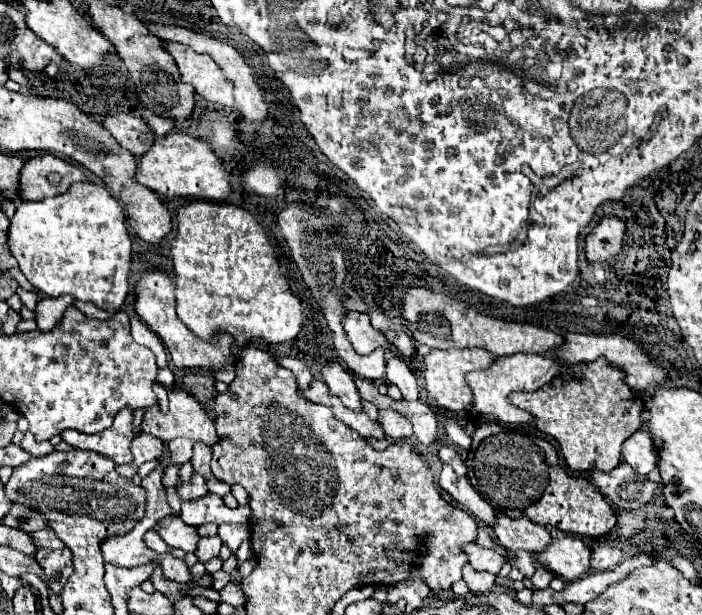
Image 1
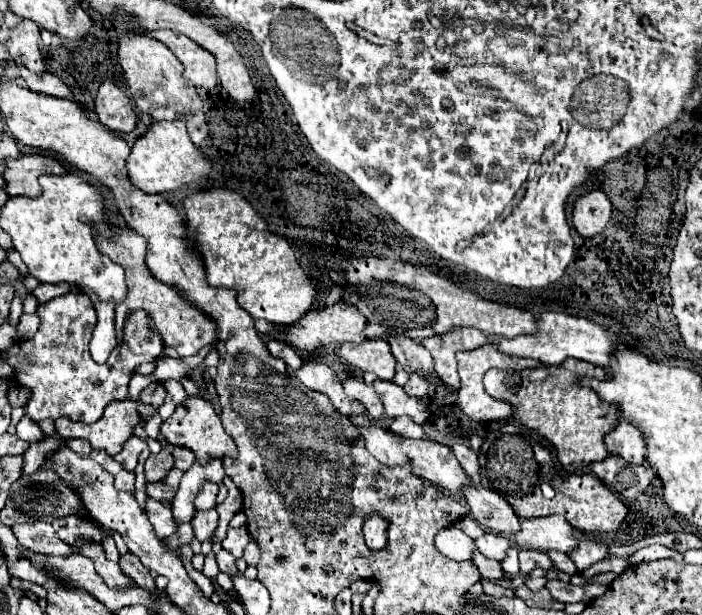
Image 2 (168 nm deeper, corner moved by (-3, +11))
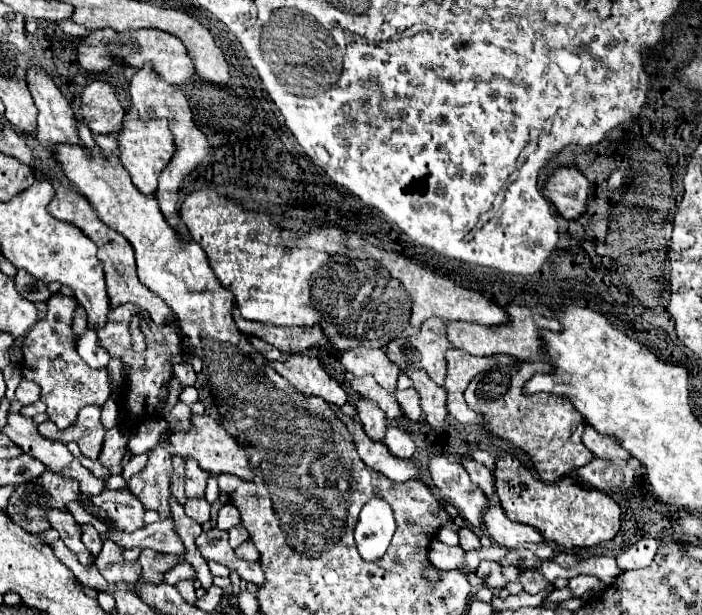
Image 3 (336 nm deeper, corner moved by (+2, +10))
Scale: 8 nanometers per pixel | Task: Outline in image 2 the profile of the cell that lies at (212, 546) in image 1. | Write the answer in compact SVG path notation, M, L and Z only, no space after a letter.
M197 510L195 516L193 516L193 520L191 520L195 538L201 540L201 542L205 542L207 538L211 538L211 534L217 528L217 520L219 520L219 516L217 516L215 510L205 510L205 512Z

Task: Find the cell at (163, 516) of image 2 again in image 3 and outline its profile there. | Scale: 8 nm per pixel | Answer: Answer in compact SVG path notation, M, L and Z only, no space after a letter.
M104 491L92 499L92 505L94 507L88 509L92 515L96 515L96 509L102 507L122 531L132 533L136 529L146 527L146 507L130 491Z

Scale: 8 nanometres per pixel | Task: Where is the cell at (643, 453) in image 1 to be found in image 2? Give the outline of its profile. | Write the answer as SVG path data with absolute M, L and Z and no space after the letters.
M619 420L615 428L605 434L605 448L609 454L617 454L631 464L645 462L645 442L641 432L627 420Z

